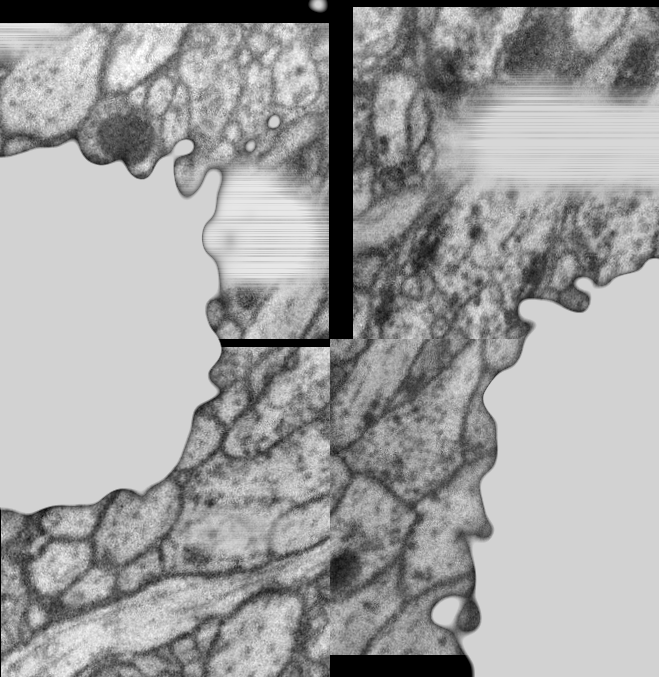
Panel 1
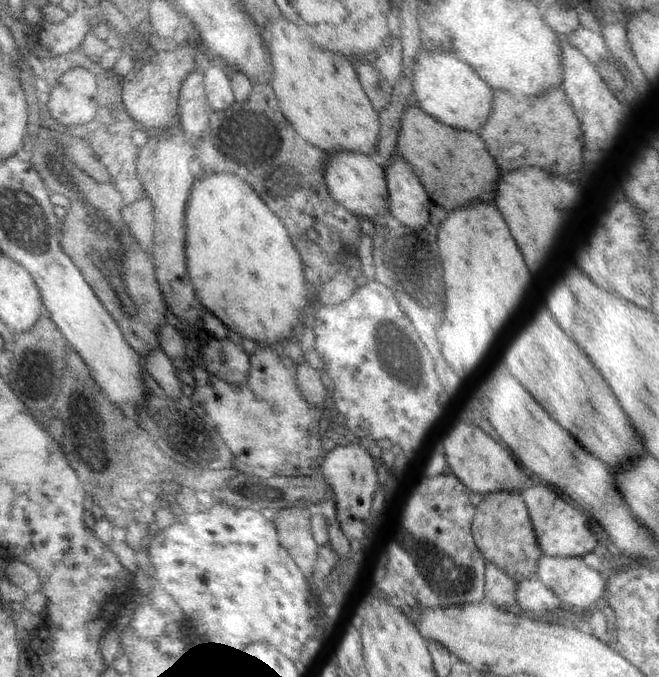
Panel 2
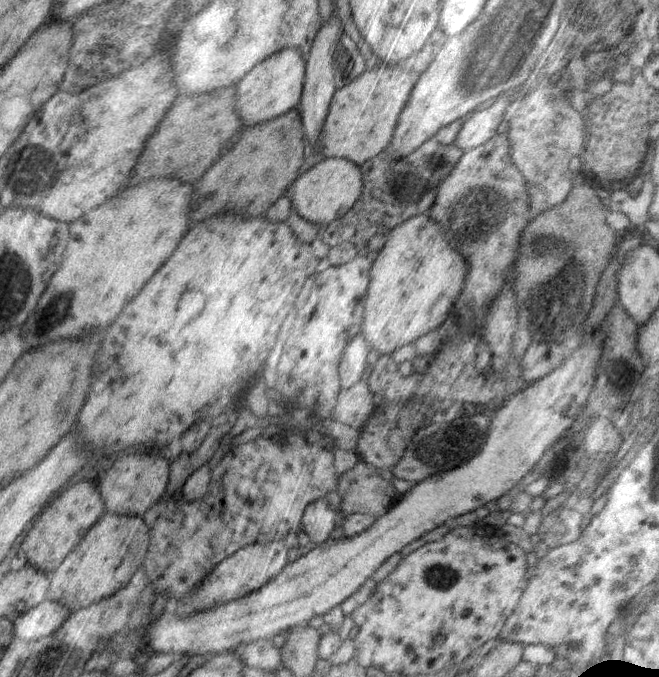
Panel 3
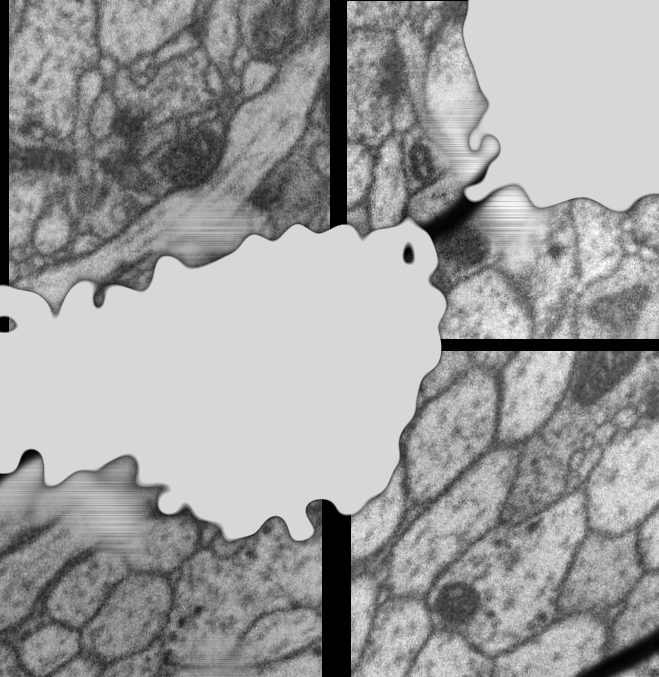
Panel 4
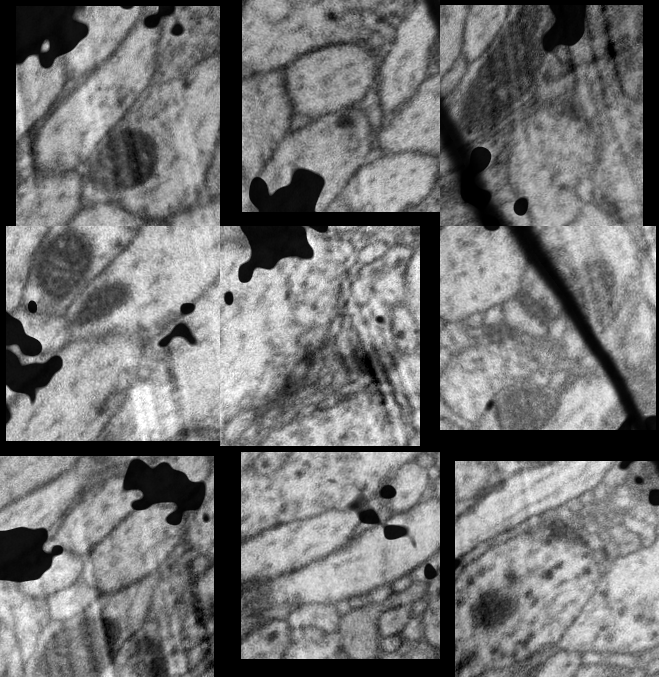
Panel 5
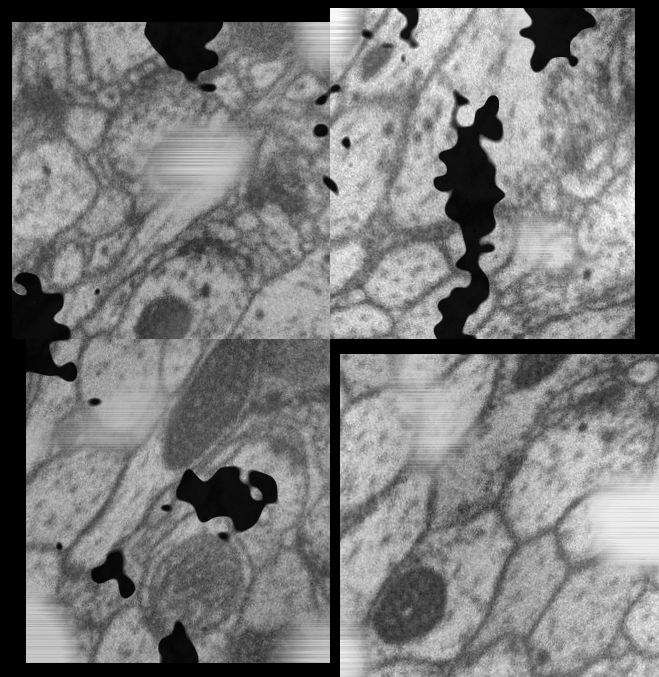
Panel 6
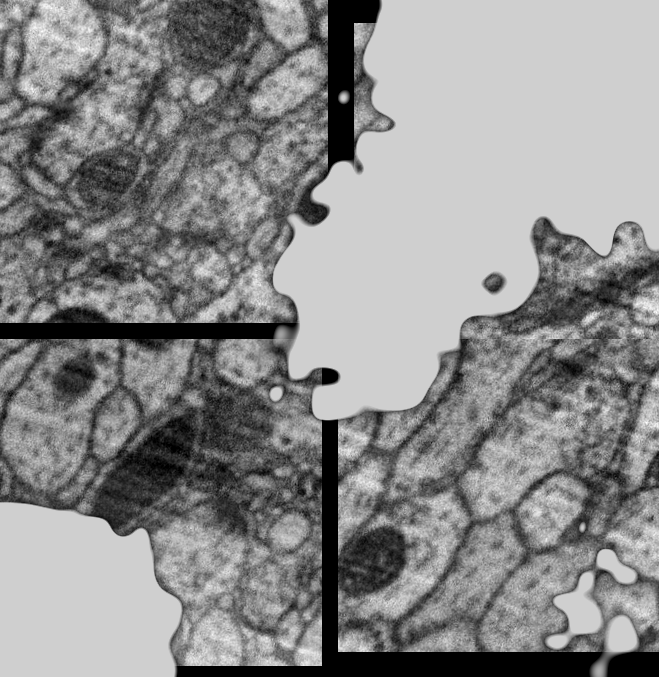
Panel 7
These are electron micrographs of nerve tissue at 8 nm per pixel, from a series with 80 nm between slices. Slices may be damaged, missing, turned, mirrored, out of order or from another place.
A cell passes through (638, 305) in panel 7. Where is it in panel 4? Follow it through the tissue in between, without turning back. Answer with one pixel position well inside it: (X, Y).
(54, 232)

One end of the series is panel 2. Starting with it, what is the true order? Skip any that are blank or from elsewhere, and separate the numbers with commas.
2, 1, 4, 3, 5, 6, 7

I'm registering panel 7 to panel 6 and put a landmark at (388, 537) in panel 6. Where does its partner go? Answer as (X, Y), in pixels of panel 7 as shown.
(353, 498)

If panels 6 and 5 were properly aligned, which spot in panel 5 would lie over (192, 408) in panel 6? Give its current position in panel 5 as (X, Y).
(487, 81)

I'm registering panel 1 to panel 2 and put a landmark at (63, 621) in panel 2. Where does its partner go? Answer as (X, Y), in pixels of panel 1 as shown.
(632, 256)

